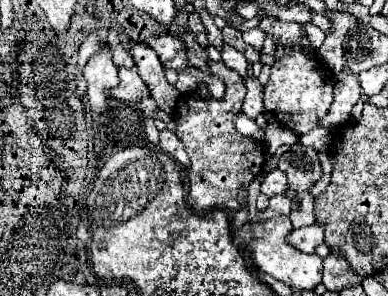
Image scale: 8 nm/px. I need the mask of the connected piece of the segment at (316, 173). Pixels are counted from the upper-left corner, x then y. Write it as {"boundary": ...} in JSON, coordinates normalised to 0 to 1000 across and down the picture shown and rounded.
{"boundary":[[[778,483],[747,490],[747,503],[722,530],[716,571],[742,591],[747,639],[794,645],[830,591],[820,510]]]}

